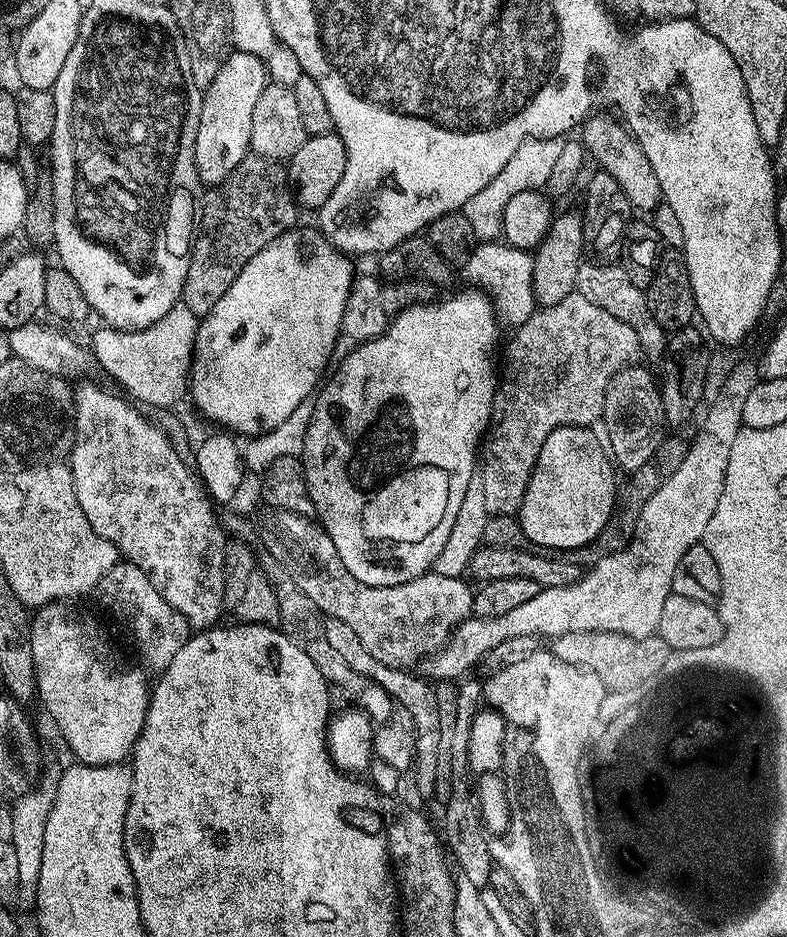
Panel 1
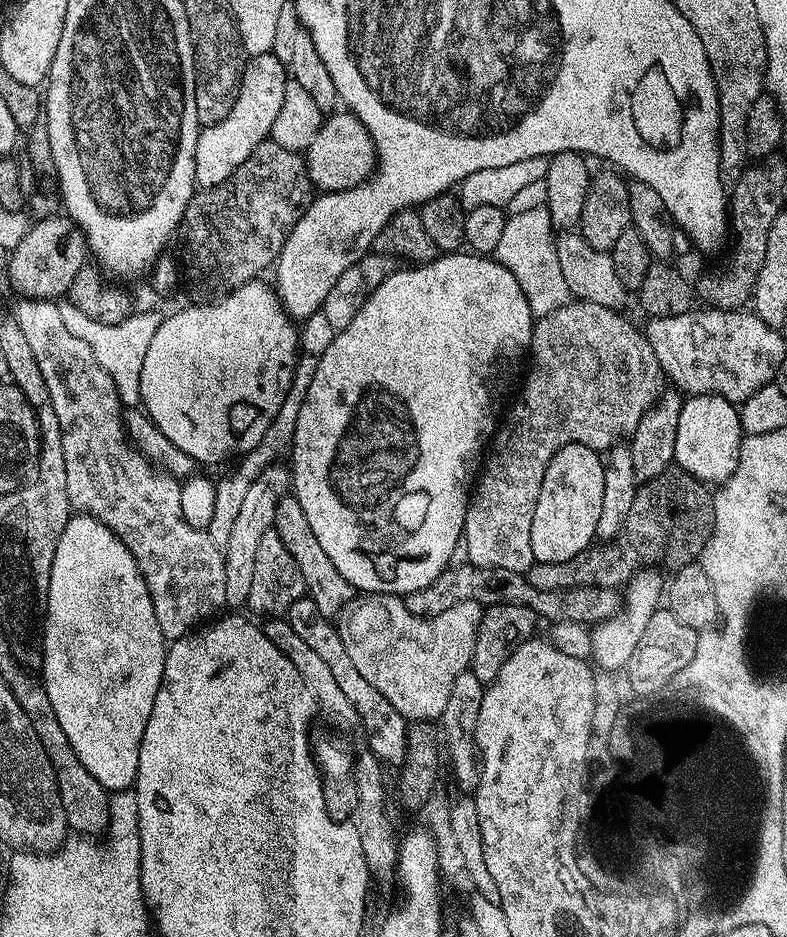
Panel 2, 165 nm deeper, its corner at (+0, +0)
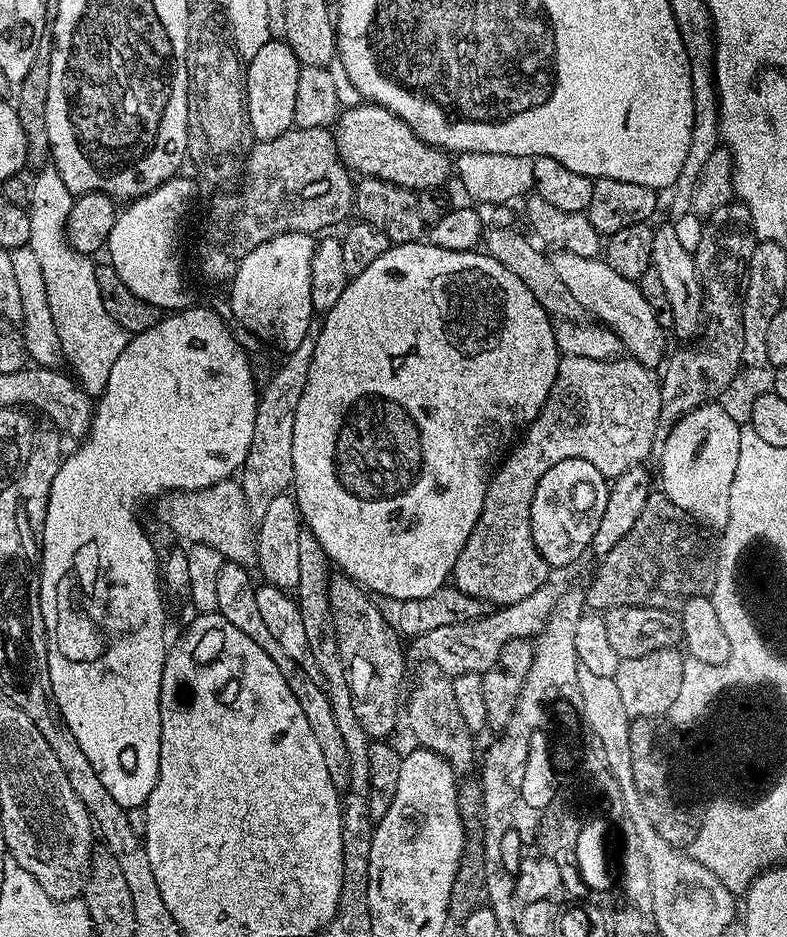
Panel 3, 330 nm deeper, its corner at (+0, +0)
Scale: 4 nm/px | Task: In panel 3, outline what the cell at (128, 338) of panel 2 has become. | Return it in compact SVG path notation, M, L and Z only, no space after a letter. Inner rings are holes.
M55 166L42 168L35 176L36 181L31 181L29 194L28 217L30 218L30 238L28 248L34 250L38 263L42 266L42 279L46 282L46 299L50 302L50 314L54 314L54 326L58 330L58 342L62 342L64 359L71 375L75 377L81 388L89 396L96 398L103 392L106 382L110 378L110 370L118 356L126 350L130 339L129 333L124 331L106 310L100 307L98 282L96 281L97 265L92 256L83 256L78 250L72 248L68 241L68 219L72 210L74 193L62 182L62 174L58 174Z

